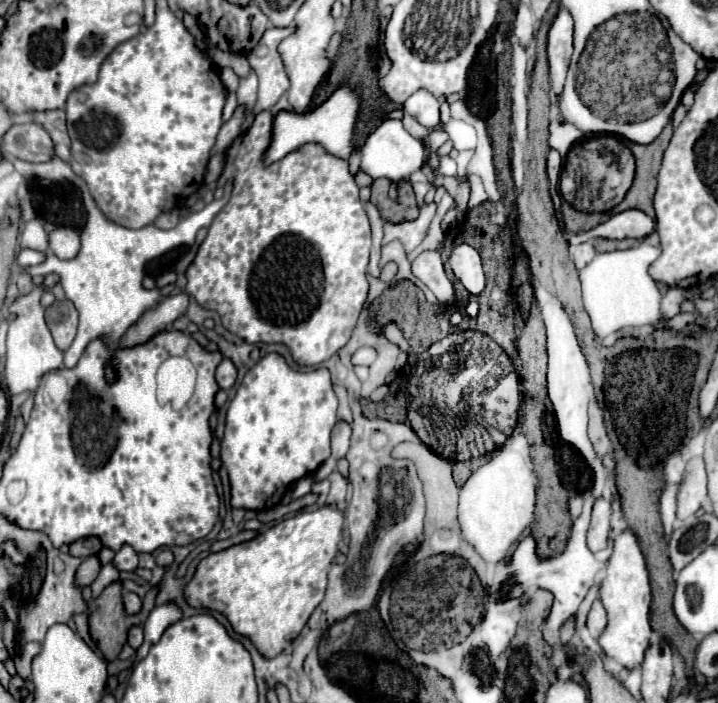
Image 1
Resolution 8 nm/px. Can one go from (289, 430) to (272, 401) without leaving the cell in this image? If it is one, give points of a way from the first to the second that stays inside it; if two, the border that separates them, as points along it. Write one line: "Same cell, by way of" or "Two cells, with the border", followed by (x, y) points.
Same cell, by way of (275, 416)

